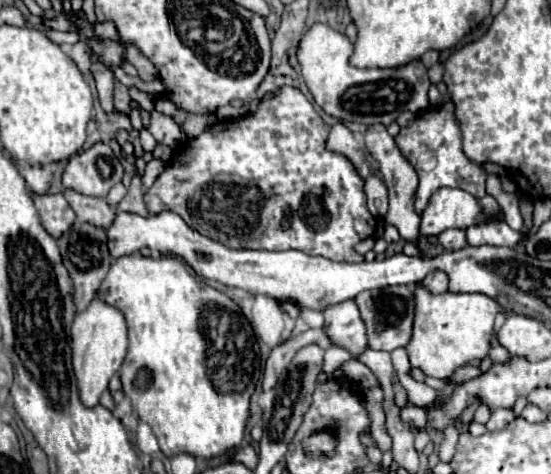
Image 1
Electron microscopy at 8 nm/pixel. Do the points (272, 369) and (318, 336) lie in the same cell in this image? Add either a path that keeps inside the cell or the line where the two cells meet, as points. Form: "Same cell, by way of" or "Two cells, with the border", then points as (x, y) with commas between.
Same cell, by way of (278, 353)

